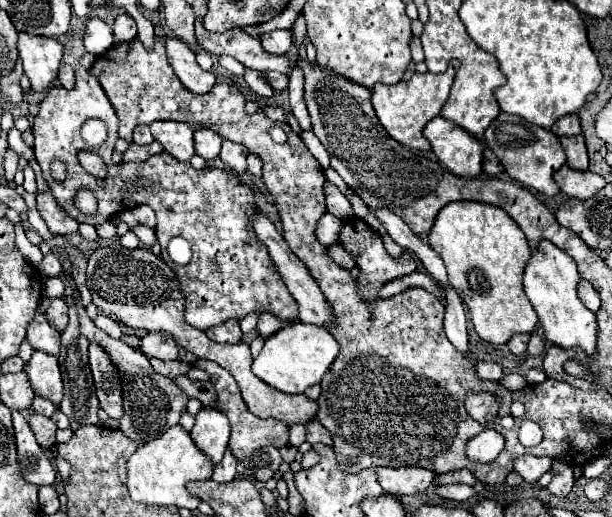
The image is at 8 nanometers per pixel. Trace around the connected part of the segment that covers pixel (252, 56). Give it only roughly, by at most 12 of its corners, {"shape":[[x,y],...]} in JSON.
{"shape":[[195,20],[199,46],[245,68],[291,72],[287,56],[263,50],[241,28],[211,34]]}

